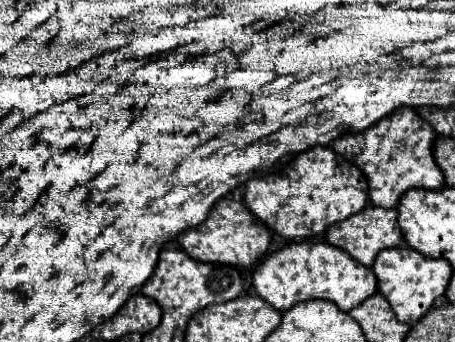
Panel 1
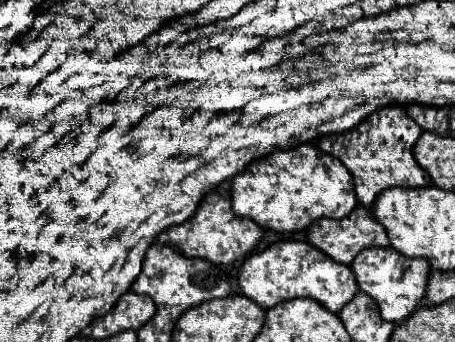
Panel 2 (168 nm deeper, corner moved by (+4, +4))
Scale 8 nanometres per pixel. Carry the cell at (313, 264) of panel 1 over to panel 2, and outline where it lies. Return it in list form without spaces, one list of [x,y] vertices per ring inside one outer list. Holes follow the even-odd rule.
[[[292,240],[274,242],[264,252],[246,258],[238,272],[238,286],[244,296],[264,310],[292,298],[312,298],[334,314],[338,314],[358,292],[356,278],[348,266],[334,262],[308,242]]]

